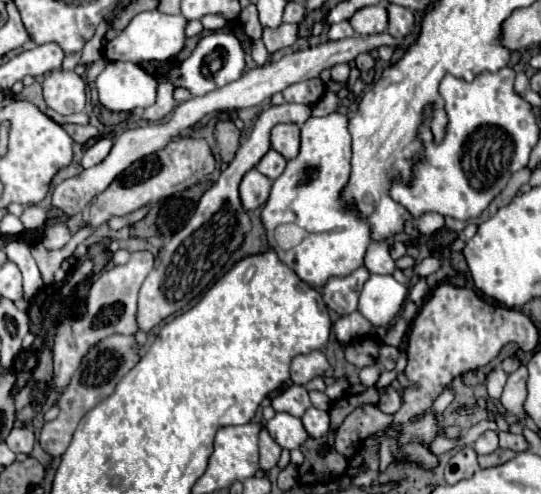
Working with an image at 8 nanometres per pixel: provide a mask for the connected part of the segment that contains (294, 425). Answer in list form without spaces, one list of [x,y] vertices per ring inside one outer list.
[[[278,412],[272,420],[268,420],[266,430],[286,450],[300,448],[300,444],[308,438],[308,434],[302,426],[302,420],[296,416],[290,416],[286,412]]]

